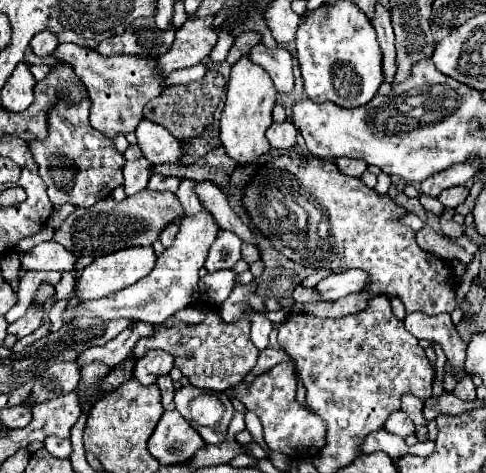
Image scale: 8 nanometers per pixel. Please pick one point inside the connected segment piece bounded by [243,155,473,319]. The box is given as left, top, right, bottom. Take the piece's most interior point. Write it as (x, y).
(314, 215)

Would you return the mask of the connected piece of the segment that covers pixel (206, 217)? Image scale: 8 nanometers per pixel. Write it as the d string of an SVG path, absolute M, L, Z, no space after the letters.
M203 209L203 213L197 213L195 217L185 217L179 223L179 233L169 249L163 251L163 255L157 259L155 269L137 281L135 285L115 293L113 297L105 299L95 299L85 305L75 307L75 317L105 317L105 319L115 319L115 317L129 317L135 321L145 321L145 323L163 323L167 321L175 311L195 303L199 299L199 271L207 259L207 253L219 233L219 225L215 223L213 215Z

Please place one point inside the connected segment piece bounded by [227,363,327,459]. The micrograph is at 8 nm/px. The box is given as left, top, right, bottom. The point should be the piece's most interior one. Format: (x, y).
(289, 428)

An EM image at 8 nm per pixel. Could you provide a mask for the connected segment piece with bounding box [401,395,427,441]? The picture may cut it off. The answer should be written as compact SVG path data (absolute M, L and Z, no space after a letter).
M403 395L401 397L401 409L409 415L409 419L415 423L417 429L417 439L425 441L427 439L427 421L423 417L423 401L419 401L415 395Z

